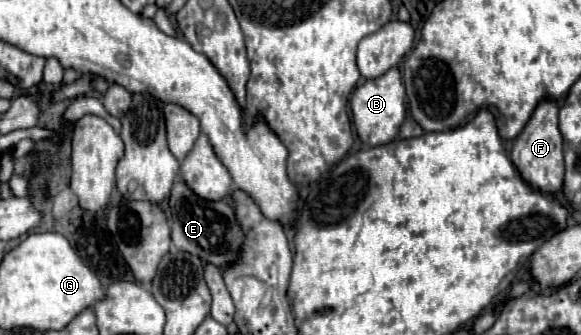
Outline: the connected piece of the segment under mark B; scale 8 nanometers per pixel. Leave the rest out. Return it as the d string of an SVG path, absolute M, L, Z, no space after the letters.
M389 68L383 76L359 84L351 94L351 112L353 112L357 134L365 146L379 146L379 144L393 142L407 114L407 96L401 84L399 68Z

